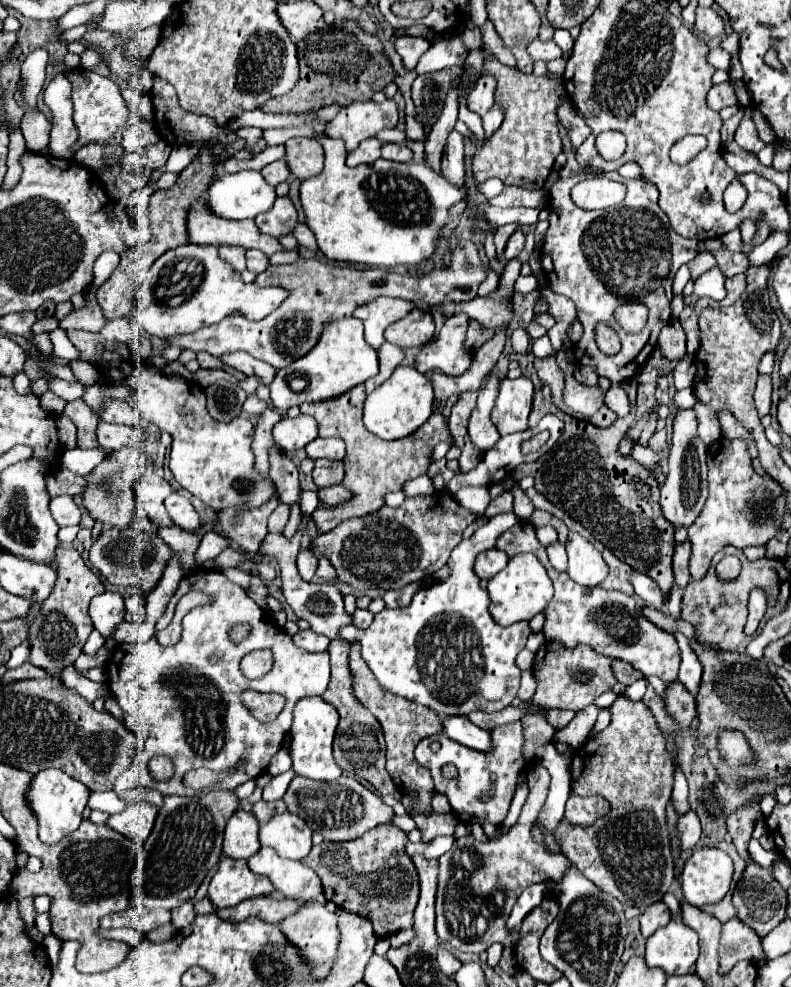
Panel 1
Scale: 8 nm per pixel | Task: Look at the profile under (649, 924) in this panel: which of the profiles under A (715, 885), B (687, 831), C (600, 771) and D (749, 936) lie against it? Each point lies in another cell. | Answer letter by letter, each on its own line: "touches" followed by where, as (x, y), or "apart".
A: apart
B: apart
C: touches (651, 905)
D: apart

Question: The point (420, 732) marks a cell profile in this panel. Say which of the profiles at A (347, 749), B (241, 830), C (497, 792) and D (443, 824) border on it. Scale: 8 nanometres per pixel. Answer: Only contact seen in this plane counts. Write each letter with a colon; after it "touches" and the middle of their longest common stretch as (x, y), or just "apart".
A: touches (373, 716)
B: apart
C: touches (422, 764)
D: touches (422, 813)

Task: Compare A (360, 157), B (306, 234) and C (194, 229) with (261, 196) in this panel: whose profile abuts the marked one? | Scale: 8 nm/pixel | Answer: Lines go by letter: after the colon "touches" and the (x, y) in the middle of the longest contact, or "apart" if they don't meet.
A: apart
B: apart
C: touches (230, 218)

